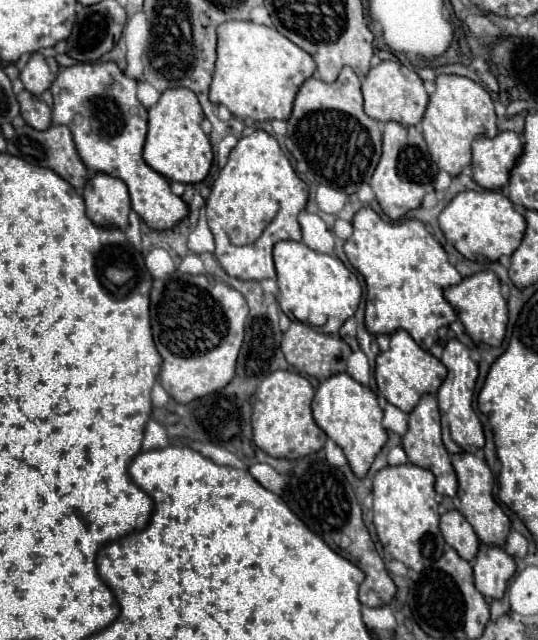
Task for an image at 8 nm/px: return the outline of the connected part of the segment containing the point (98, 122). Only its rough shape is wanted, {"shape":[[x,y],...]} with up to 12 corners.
{"shape":[[114,63],[72,65],[52,121],[162,231],[186,215],[142,159],[148,113]]}

